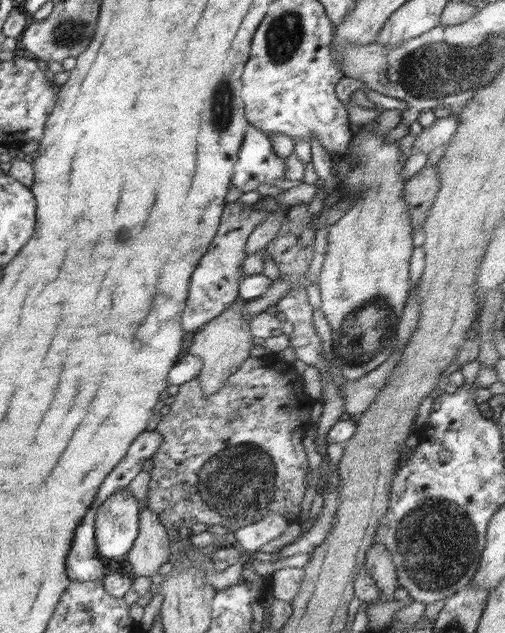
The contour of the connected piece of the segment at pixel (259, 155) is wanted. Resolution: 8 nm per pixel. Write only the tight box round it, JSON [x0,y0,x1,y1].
[231,123,286,192]

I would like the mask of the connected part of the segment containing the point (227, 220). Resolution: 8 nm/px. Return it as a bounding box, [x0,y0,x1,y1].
[181,201,269,332]

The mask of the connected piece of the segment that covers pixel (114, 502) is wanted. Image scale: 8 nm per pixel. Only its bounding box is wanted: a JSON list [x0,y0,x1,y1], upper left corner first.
[95,488,142,560]

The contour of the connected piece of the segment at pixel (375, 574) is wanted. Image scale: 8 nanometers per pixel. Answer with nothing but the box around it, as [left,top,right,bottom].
[365,543,400,603]

